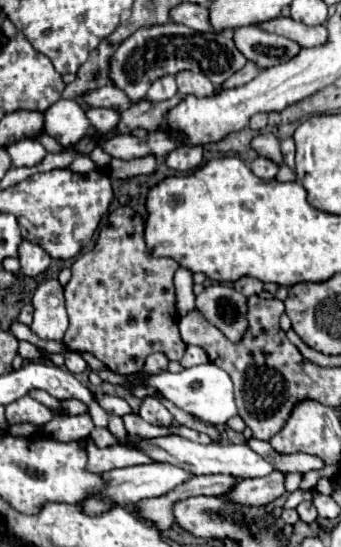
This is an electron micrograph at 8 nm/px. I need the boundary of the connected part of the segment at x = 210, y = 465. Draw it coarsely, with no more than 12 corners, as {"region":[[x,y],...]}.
{"region":[[95,427],[99,447],[131,445],[153,461],[195,475],[229,473],[237,479],[277,471],[249,445],[199,445],[185,437],[119,441]]}

